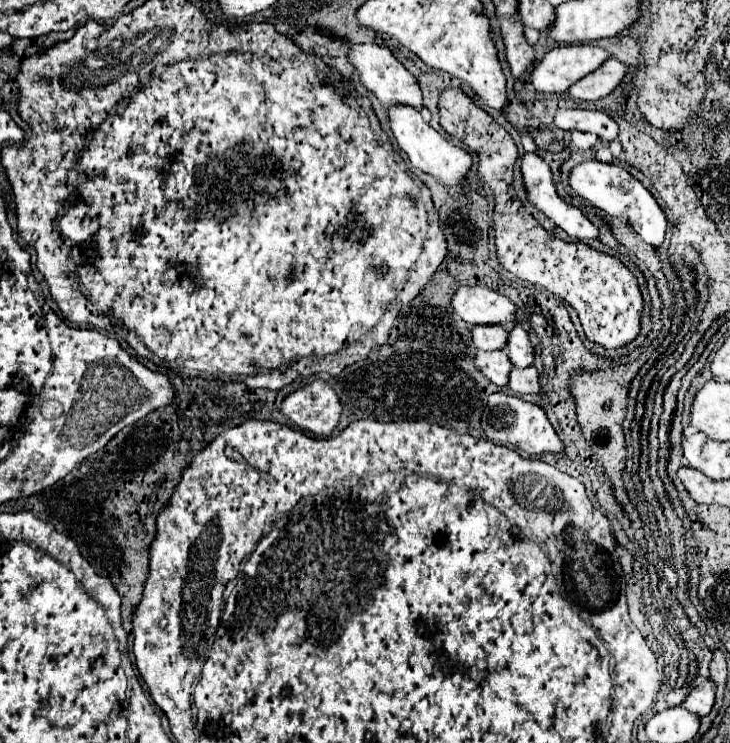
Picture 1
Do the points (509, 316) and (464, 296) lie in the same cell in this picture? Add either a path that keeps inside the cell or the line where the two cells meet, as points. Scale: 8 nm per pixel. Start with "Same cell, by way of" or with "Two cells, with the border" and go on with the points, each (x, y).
Same cell, by way of (487, 311)

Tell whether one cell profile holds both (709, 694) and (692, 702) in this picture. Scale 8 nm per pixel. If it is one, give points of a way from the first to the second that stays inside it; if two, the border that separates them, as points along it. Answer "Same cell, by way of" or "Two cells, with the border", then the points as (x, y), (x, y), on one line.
Same cell, by way of (701, 695)

